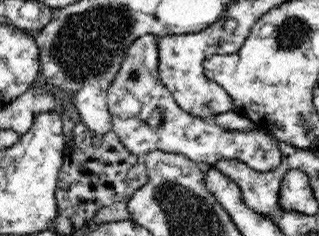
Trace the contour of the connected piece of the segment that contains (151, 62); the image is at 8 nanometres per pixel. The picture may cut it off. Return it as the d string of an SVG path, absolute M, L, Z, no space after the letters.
M145 34L132 42L125 50L120 69L110 84L107 104L112 131L121 139L125 148L139 161L147 152L164 150L169 154L182 154L204 168L215 162L240 159L260 174L275 170L282 163L282 152L279 141L273 135L257 128L246 131L225 130L213 120L194 117L176 103L158 73L158 38L155 34Z

